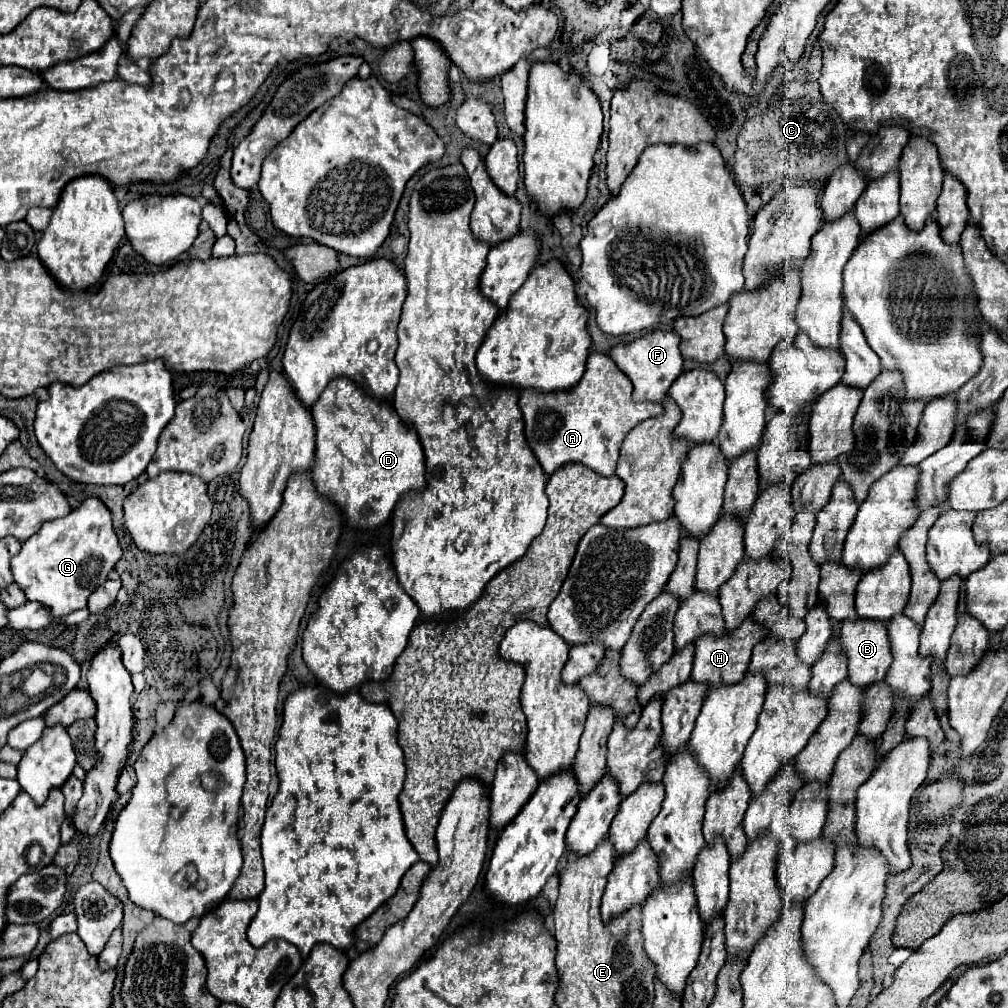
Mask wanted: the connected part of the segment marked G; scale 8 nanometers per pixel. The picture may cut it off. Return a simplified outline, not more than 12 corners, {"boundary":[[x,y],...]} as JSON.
{"boundary":[[91,496],[11,558],[15,584],[59,620],[121,558]]}

